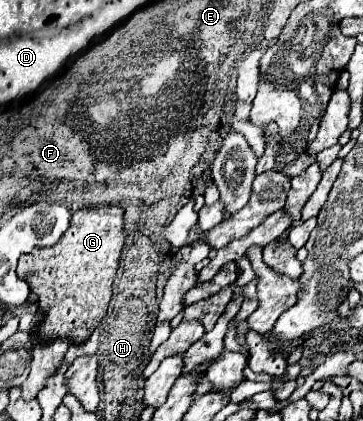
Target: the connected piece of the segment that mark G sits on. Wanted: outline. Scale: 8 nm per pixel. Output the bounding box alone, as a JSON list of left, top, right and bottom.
[16,206,124,344]

